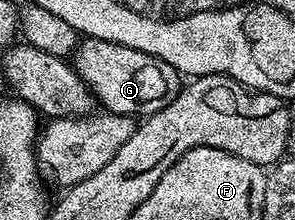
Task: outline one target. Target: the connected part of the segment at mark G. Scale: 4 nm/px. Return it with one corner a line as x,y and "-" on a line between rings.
81,38
70,56
70,62
78,77
82,77
84,84
92,90
95,102
99,106
101,103
104,106
101,108
113,115
153,115
155,111
166,109
166,105
178,97
182,86
180,72
157,55
142,53
142,49
130,49
114,41

